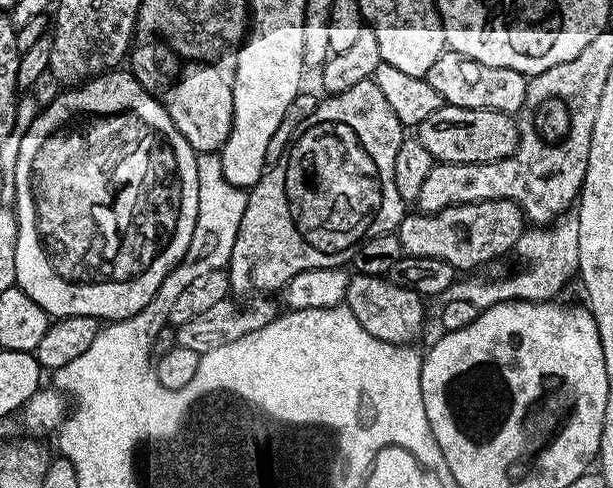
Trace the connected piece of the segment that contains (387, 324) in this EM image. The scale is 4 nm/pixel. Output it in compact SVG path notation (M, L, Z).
M354 273L347 284L344 305L348 306L355 320L371 332L371 336L393 346L404 346L414 341L412 338L420 332L425 322L425 306L421 302L424 302L422 295L390 282L388 277Z

